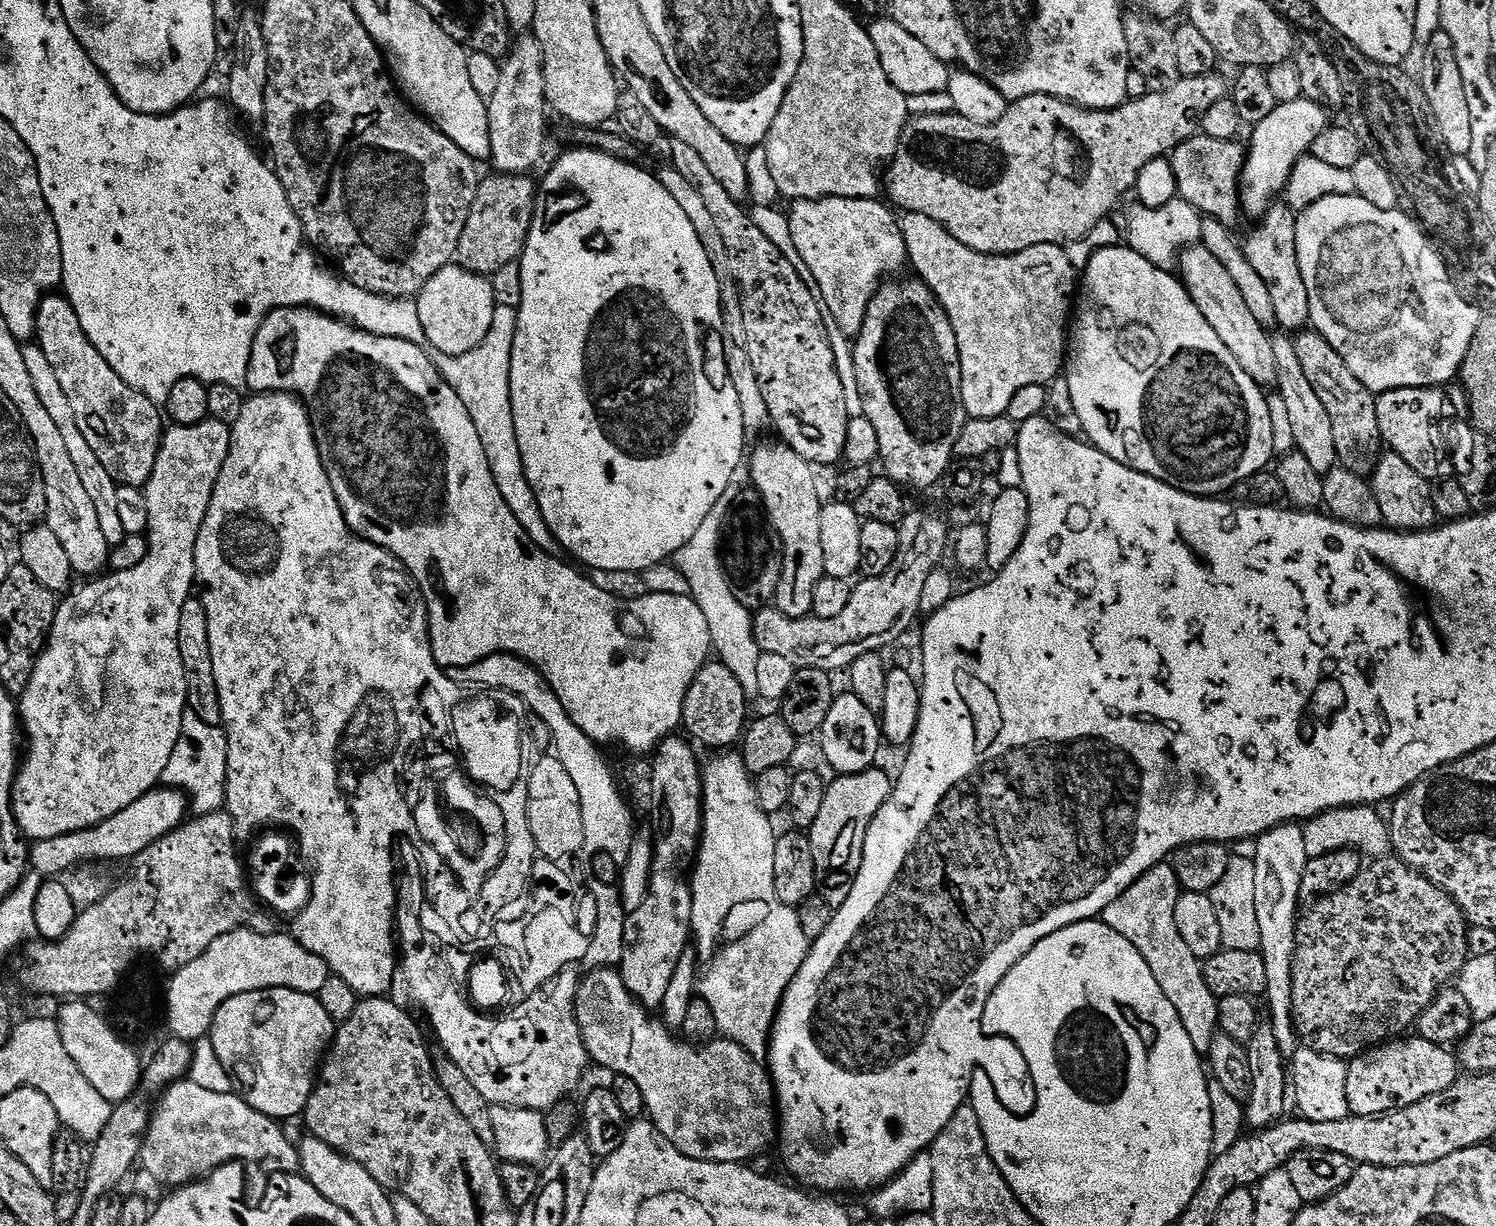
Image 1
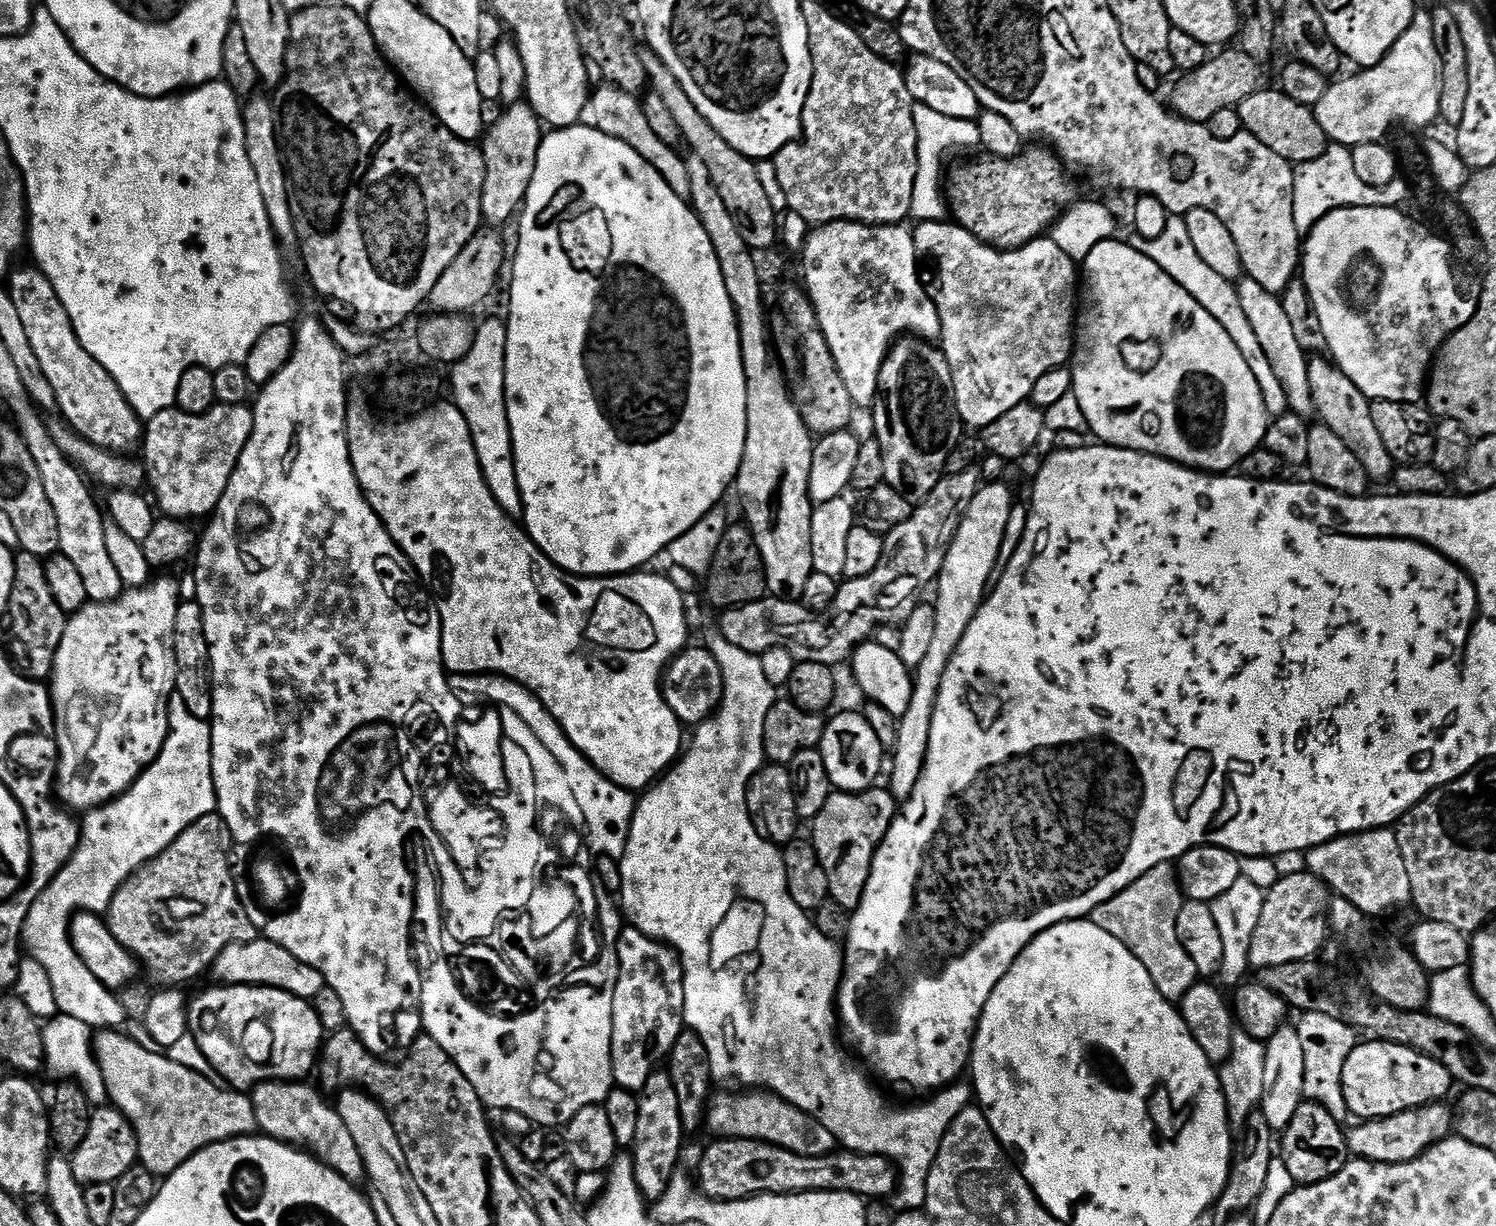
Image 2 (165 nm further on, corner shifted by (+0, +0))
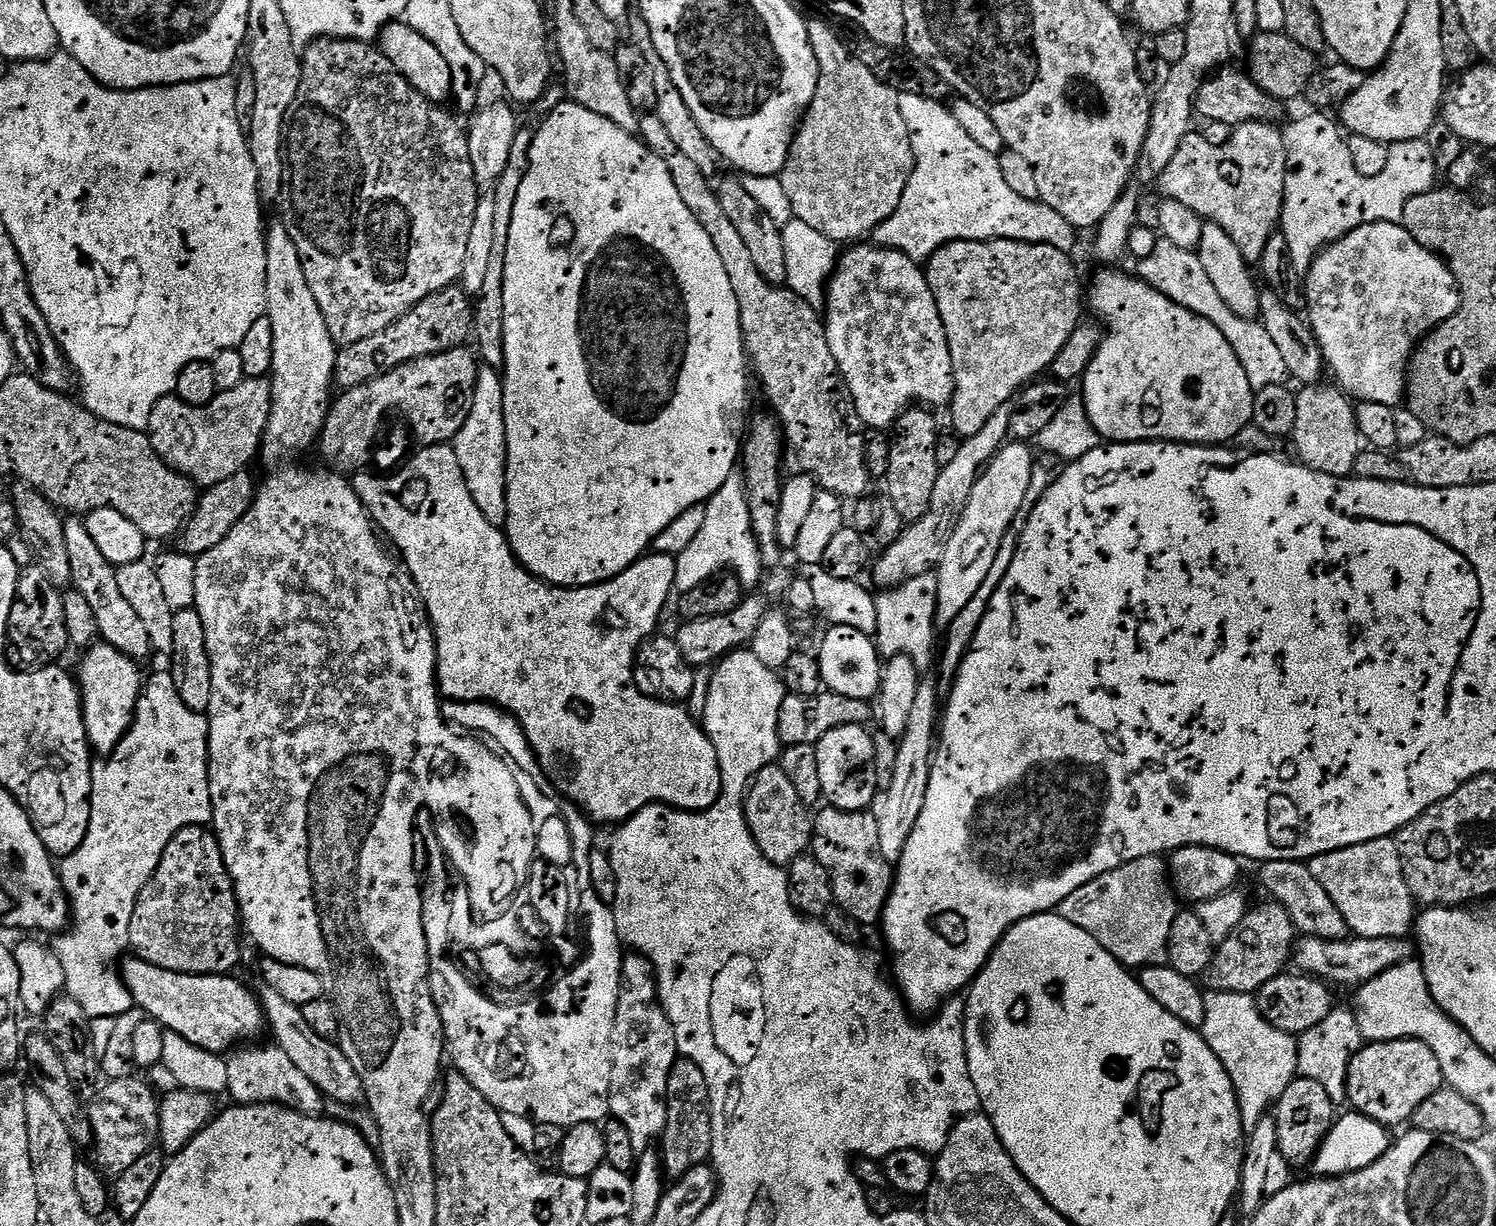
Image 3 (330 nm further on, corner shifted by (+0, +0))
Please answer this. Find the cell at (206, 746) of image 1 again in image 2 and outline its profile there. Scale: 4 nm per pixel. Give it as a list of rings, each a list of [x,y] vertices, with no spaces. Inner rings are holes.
[[[173,695],[168,701],[168,737],[158,754],[158,758],[142,772],[139,778],[127,788],[121,796],[103,804],[101,808],[93,808],[83,817],[80,844],[76,853],[66,862],[66,866],[38,894],[34,906],[30,906],[30,914],[24,927],[23,947],[31,959],[49,975],[50,986],[54,988],[54,1002],[58,1002],[58,1013],[43,1025],[44,1029],[44,1062],[46,1072],[60,1082],[75,1082],[86,1094],[86,1098],[94,1106],[109,1103],[106,1082],[102,1078],[102,1070],[96,1061],[94,1051],[93,1030],[120,1030],[124,1024],[124,1004],[117,993],[102,986],[90,970],[86,970],[86,962],[78,958],[68,935],[68,925],[78,912],[107,913],[114,894],[131,876],[135,876],[141,868],[147,866],[158,854],[162,854],[178,838],[178,834],[186,831],[198,818],[206,818],[216,812],[216,791],[212,777],[212,725],[202,718],[194,718],[190,710],[186,710],[186,702]]]

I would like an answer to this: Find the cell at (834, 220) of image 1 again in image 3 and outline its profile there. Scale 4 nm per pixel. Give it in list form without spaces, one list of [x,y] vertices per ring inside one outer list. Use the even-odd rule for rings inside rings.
[[[860,242],[849,248],[852,249],[845,256],[843,253],[839,257],[836,270],[828,281],[826,311],[823,313],[822,319],[826,330],[826,338],[830,342],[830,354],[834,354],[836,372],[840,379],[844,381],[844,385],[850,390],[850,394],[854,398],[854,406],[858,410],[858,418],[862,418],[865,429],[891,429],[896,421],[900,419],[900,415],[915,404],[931,406],[933,409],[940,408],[943,404],[944,407],[951,405],[952,396],[956,392],[956,372],[952,369],[950,346],[946,338],[946,330],[942,326],[942,314],[938,314],[938,302],[934,302],[934,294],[928,285],[925,269],[917,261],[910,259],[905,252],[898,251],[897,248],[882,248],[872,242]]]

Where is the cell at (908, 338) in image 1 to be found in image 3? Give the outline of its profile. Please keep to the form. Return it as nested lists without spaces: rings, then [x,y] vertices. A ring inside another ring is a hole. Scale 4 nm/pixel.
[[[913,406],[900,415],[894,425],[891,437],[890,470],[886,477],[888,489],[886,495],[894,502],[898,514],[902,514],[905,522],[922,518],[926,510],[930,510],[930,498],[934,494],[934,482],[938,482],[938,474],[942,467],[942,456],[936,453],[940,444],[940,432],[936,429],[933,413],[924,406]]]

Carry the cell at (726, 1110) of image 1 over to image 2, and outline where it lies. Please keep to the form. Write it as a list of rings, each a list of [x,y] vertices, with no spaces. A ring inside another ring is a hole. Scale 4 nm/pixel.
[[[763,1090],[736,1091],[740,1092],[732,1092],[729,1096],[719,1096],[719,1094],[716,1094],[709,1099],[706,1113],[706,1128],[707,1131],[713,1132],[711,1134],[713,1137],[722,1140],[733,1140],[734,1138],[761,1140],[767,1144],[782,1146],[794,1154],[802,1154],[802,1158],[822,1158],[826,1154],[837,1151],[838,1137],[830,1134],[830,1130],[826,1130],[826,1126],[822,1126],[822,1122],[818,1122],[818,1118],[803,1112],[800,1105],[786,1102],[782,1097],[775,1096],[773,1092]]]

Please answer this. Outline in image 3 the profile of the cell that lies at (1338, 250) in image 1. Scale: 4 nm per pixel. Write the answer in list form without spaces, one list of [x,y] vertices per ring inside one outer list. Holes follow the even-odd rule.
[[[1390,222],[1358,226],[1358,230],[1319,252],[1307,270],[1302,291],[1306,297],[1306,319],[1322,350],[1325,365],[1336,375],[1335,383],[1357,401],[1378,402],[1390,409],[1405,403],[1408,361],[1416,345],[1453,316],[1460,305],[1456,275],[1447,264],[1435,252],[1418,246],[1403,224]]]

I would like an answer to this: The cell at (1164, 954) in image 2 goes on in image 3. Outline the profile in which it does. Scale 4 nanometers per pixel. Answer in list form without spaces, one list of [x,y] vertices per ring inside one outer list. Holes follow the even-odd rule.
[[[1163,855],[1138,858],[1129,864],[1118,866],[1098,878],[1094,882],[1086,882],[1070,898],[1066,898],[1059,906],[1058,914],[1066,918],[1066,922],[1074,922],[1090,938],[1094,938],[1119,964],[1129,970],[1149,968],[1155,964],[1168,964],[1168,943],[1170,942],[1170,926],[1174,926],[1174,918],[1178,911],[1178,897],[1172,891],[1172,882],[1168,875],[1168,865]]]

